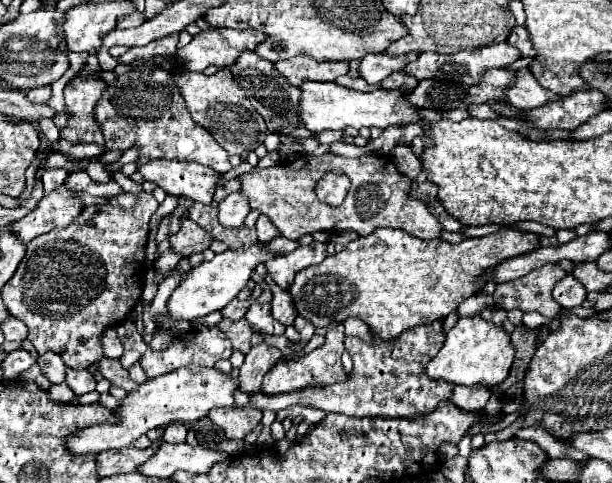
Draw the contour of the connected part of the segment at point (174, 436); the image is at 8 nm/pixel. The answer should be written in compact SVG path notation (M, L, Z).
M179 424L167 426L165 432L163 432L163 440L177 444L177 442L183 442L185 440L185 434L187 434L187 428L185 426L179 426Z

